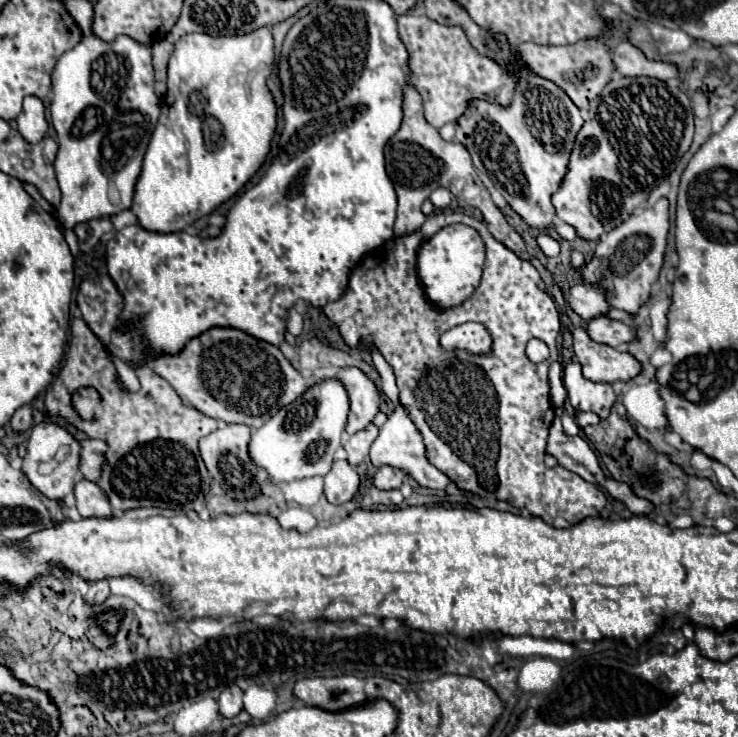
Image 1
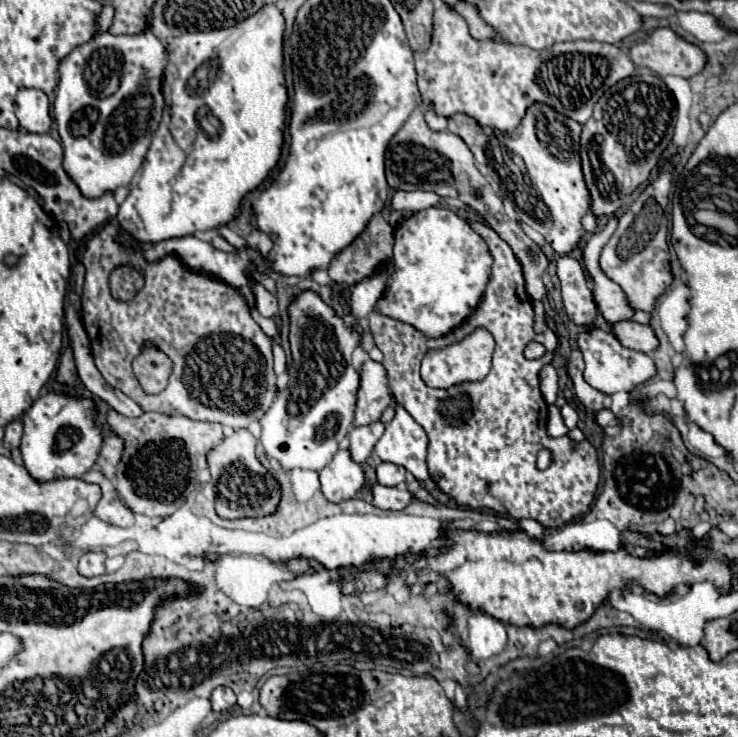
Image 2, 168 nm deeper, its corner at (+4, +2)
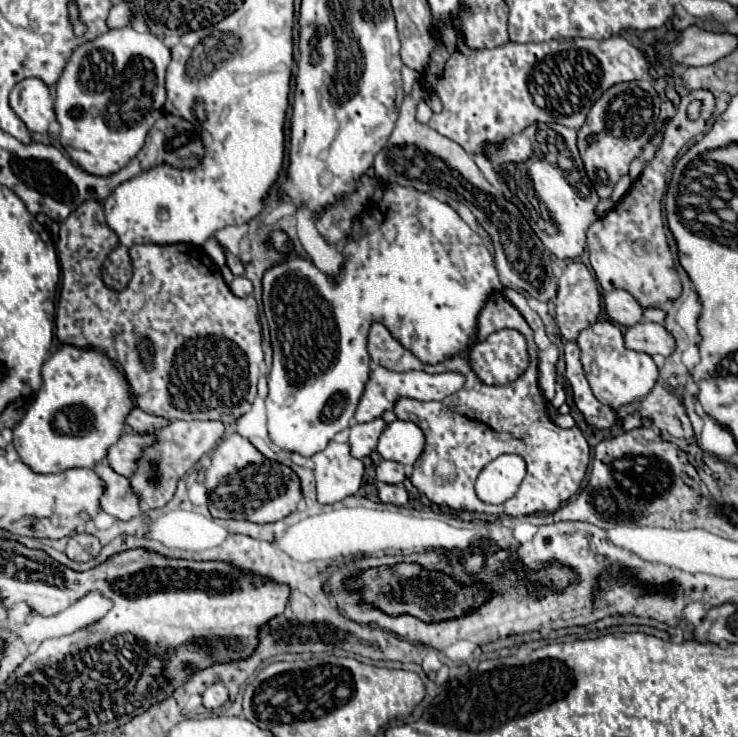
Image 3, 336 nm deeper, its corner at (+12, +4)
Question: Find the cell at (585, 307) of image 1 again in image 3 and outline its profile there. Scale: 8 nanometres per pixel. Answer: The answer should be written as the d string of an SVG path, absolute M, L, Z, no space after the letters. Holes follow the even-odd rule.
M612 289L604 293L604 311L612 321L624 327L642 321L642 307L624 289Z

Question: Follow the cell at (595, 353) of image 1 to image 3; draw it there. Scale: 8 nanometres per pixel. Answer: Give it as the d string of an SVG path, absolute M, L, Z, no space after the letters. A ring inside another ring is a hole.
M598 321L598 323L582 329L576 343L580 347L580 363L584 367L584 375L590 383L594 397L600 403L616 409L616 407L622 407L626 403L632 403L632 401L648 395L650 389L654 387L654 383L658 379L658 369L656 369L652 357L646 353L626 349L620 329L616 325L612 325L610 321Z

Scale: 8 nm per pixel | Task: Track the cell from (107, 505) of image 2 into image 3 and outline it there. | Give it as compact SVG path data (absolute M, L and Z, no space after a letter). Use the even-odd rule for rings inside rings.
M104 461L94 467L94 473L104 481L104 497L100 499L102 511L120 521L128 521L140 513L138 499L130 491L126 477L114 473Z

